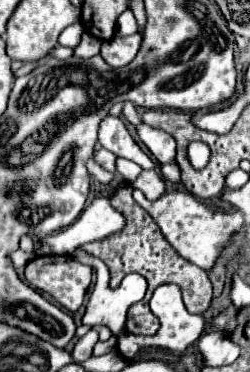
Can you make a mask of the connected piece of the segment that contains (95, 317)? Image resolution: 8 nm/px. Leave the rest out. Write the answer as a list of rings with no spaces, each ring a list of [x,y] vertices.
[[[78,250],[78,252],[74,254],[74,258],[80,260],[80,262],[90,262],[90,266],[96,268],[96,284],[94,284],[94,290],[92,290],[90,300],[88,300],[88,304],[86,304],[86,312],[84,312],[84,316],[82,316],[82,322],[88,324],[88,326],[100,326],[100,324],[104,324],[104,326],[108,326],[114,334],[120,334],[120,332],[124,330],[124,326],[126,326],[126,312],[128,312],[128,308],[130,308],[134,302],[142,300],[144,294],[146,294],[146,280],[144,280],[140,274],[128,274],[128,276],[122,280],[122,286],[120,286],[120,288],[110,288],[110,286],[108,286],[108,280],[106,280],[104,266],[102,266],[102,260],[90,256],[90,254],[84,252],[84,250]]]

